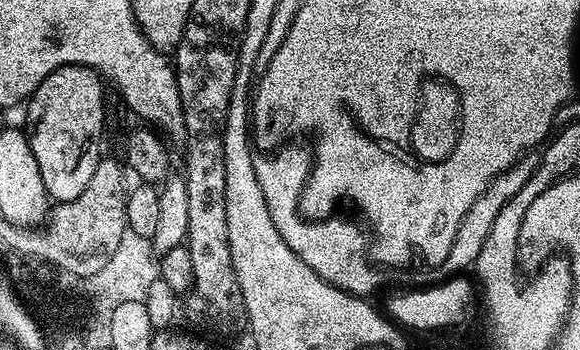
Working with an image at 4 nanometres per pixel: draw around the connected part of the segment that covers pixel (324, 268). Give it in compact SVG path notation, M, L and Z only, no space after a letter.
M298 141L279 146L282 148L272 152L267 159L258 157L254 160L256 179L264 189L264 201L268 205L268 213L272 213L272 223L276 225L280 237L284 237L284 243L292 249L292 253L296 253L296 257L300 257L300 261L304 261L322 280L350 295L368 297L374 289L374 269L370 265L372 247L367 232L364 227L362 232L361 225L350 219L310 219L302 214L302 190L314 167L314 157L310 147L301 147L294 142Z

